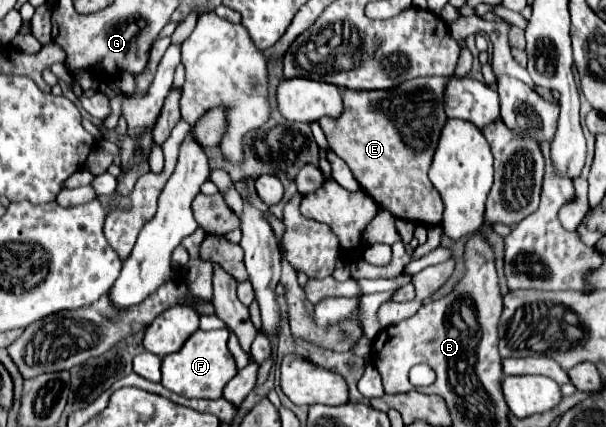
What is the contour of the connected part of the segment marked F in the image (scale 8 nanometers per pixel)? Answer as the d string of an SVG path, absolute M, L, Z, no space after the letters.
M227 329L197 331L193 333L177 353L171 353L161 363L161 385L187 399L219 399L227 381L233 379L235 361L227 351Z

